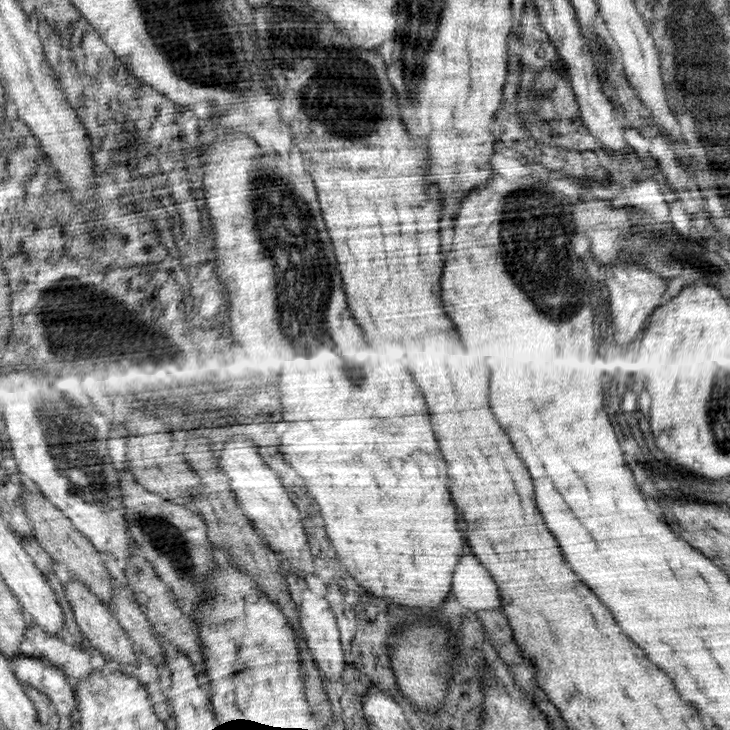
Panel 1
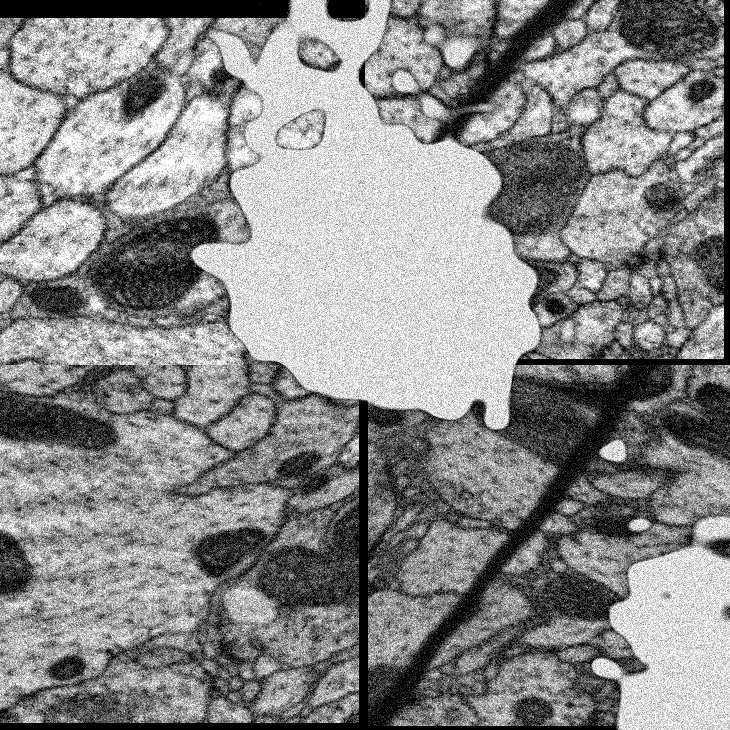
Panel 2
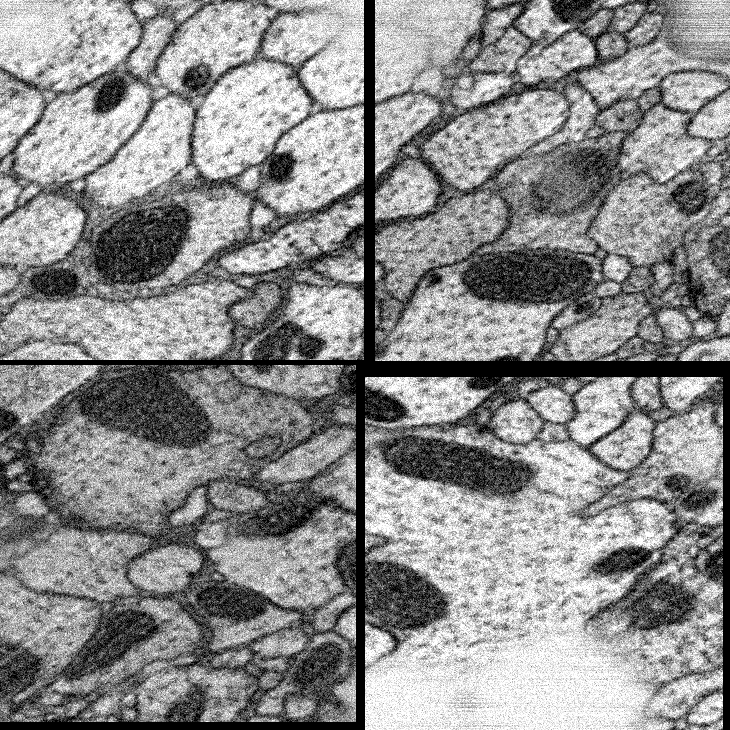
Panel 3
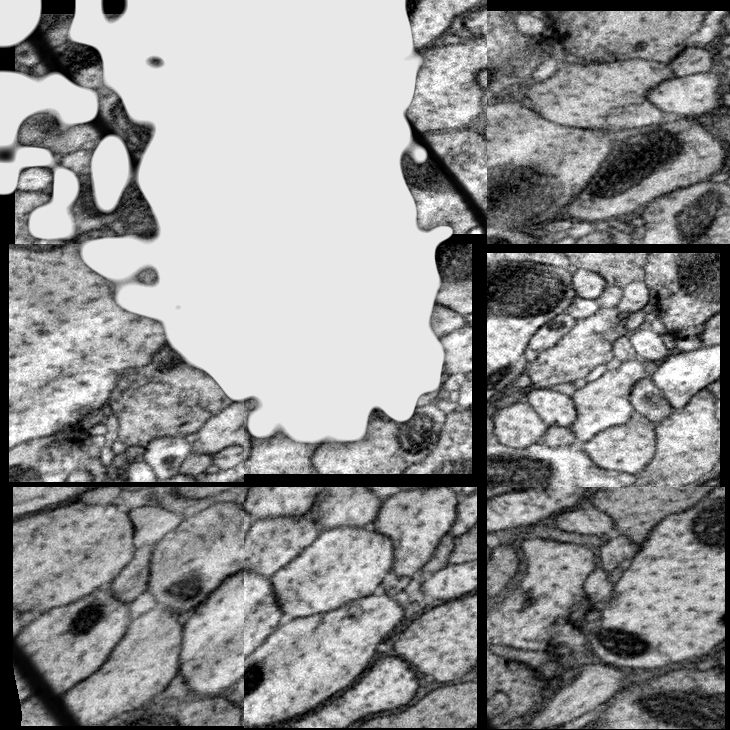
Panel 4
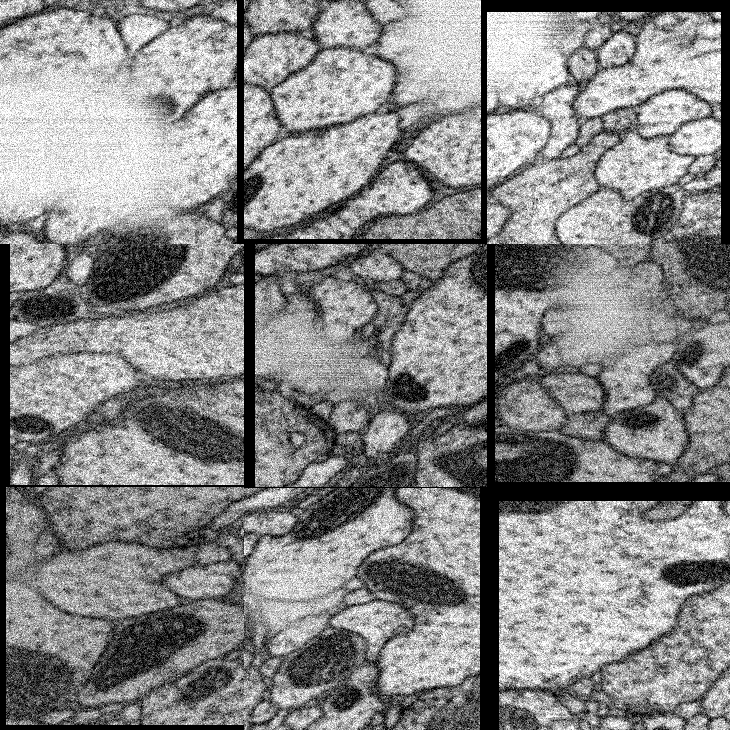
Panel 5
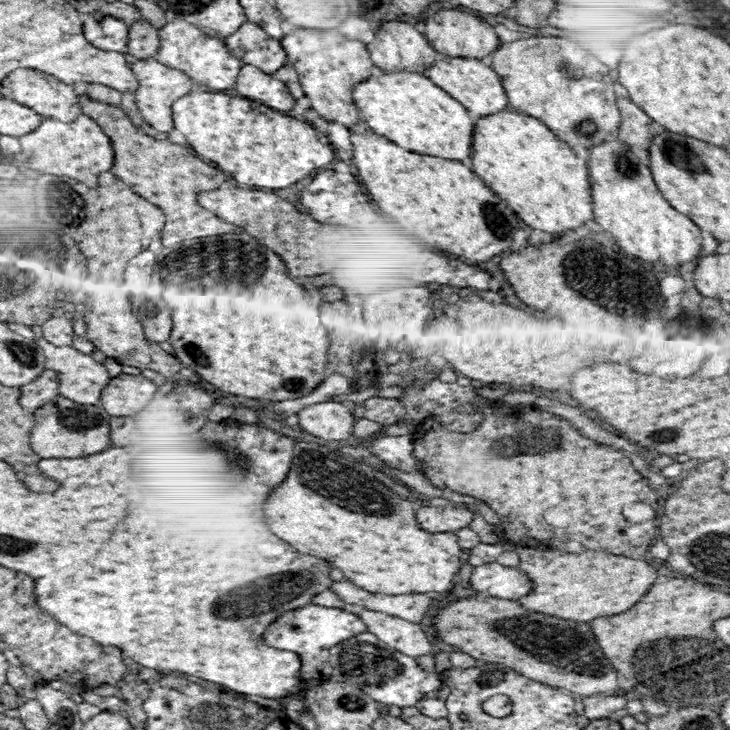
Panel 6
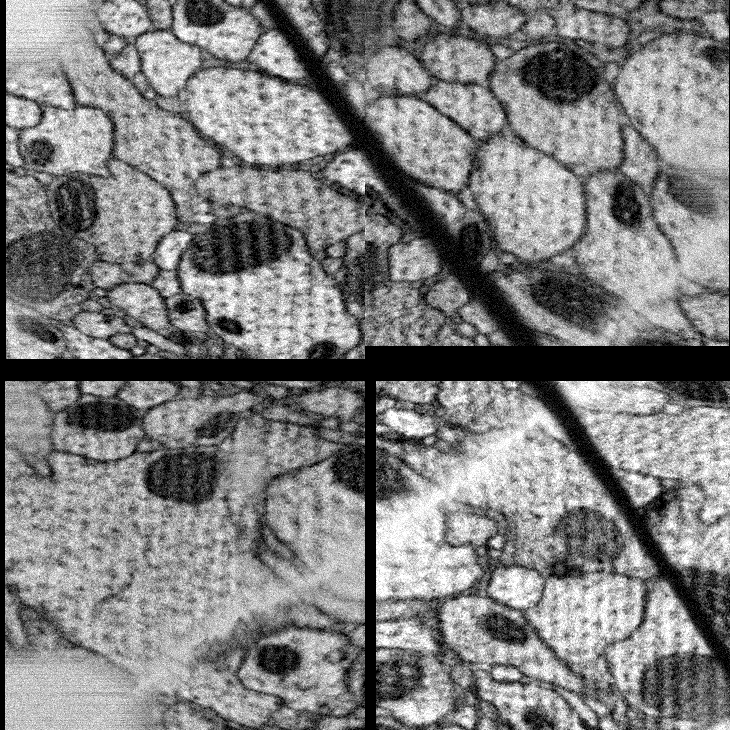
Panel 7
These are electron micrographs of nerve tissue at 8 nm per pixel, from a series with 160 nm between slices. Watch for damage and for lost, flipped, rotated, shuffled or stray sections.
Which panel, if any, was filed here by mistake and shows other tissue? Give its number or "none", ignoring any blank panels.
1

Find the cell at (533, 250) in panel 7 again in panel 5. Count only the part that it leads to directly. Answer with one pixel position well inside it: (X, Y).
(207, 150)

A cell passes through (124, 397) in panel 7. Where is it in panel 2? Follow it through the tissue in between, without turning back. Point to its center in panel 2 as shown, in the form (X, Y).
(167, 381)

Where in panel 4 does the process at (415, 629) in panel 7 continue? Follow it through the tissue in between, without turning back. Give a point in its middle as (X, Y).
(81, 165)

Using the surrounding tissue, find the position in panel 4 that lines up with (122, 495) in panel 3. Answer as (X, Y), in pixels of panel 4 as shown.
(627, 19)

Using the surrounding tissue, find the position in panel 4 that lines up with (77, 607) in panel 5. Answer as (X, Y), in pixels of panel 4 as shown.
(582, 122)

